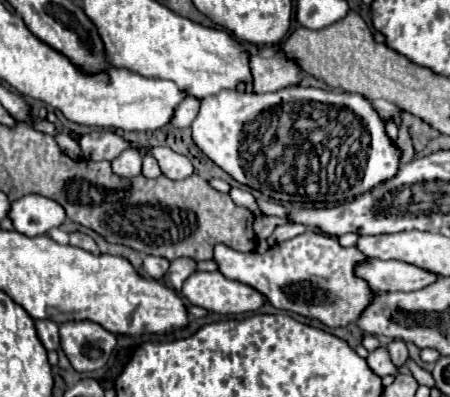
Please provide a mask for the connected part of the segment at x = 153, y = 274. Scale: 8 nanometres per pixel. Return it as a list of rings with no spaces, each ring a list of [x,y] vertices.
[[[146,256],[144,262],[142,262],[144,272],[154,280],[162,280],[166,270],[168,270],[168,266],[170,266],[170,262],[166,258],[158,258],[158,256]]]

